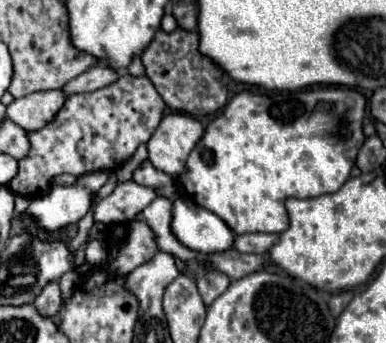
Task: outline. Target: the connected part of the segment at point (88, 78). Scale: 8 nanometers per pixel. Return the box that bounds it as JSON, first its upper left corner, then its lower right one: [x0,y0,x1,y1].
[61,63,119,95]

